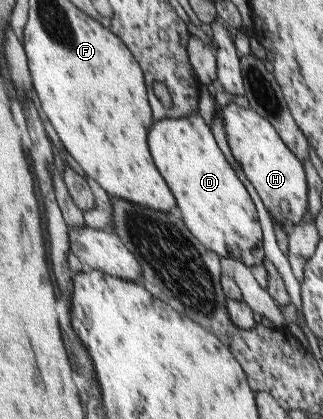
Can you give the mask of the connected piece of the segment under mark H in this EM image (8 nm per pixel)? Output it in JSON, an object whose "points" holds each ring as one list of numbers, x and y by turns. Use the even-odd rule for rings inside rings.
{"points":[[230,102,222,113,227,142,236,163,254,186,272,220,282,224,288,232,292,226,302,221,307,210,306,171,302,162,284,146,284,140,272,122,254,109,242,108]]}

